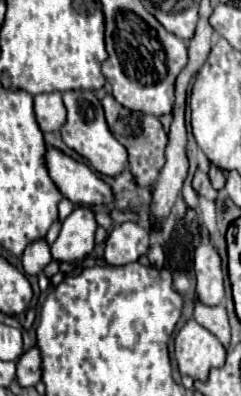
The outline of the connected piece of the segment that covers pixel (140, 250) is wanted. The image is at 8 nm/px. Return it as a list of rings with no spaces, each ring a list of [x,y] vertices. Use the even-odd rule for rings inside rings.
[[[124,222],[116,226],[106,238],[104,260],[112,266],[126,266],[136,262],[150,248],[150,232],[138,222]]]

